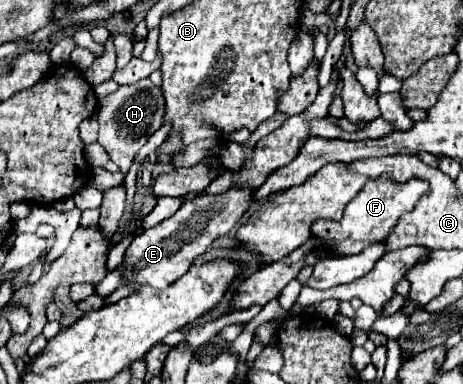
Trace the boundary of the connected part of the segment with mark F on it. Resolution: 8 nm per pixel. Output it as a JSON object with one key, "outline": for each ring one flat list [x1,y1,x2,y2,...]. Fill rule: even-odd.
{"outline":[[388,177,368,181,362,191,346,205,344,217,340,221,318,221,312,227,312,237,318,239,320,251,330,257,344,257,362,253,372,243,380,243,386,239,390,229,398,223,398,219,412,211,416,201,428,191,428,183,420,179,410,179,404,185,390,183]]}

